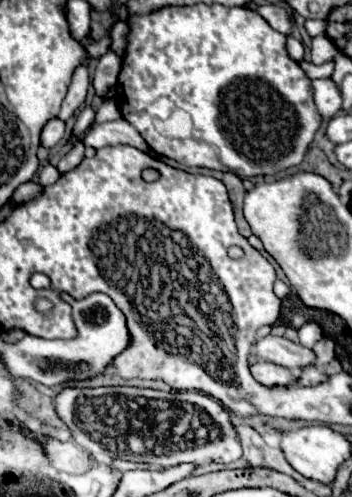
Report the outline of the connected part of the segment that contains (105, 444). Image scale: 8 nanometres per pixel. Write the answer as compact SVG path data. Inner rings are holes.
M63 387L53 397L53 405L59 419L71 429L75 443L99 457L175 467L181 463L231 463L241 455L229 411L205 393L165 393L141 387Z

